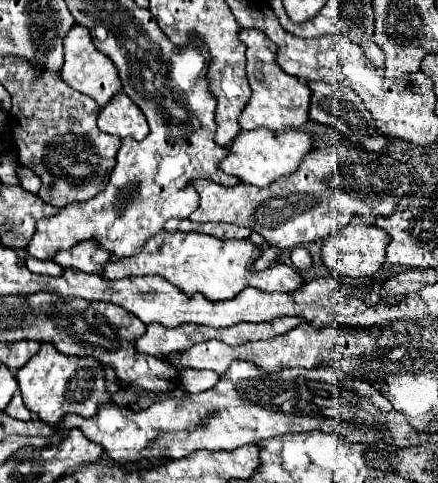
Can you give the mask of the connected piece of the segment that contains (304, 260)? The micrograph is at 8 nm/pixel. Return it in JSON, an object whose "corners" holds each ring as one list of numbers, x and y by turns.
{"corners":[[300,246,294,248,290,258,292,258,292,264,294,264,294,268,298,272,304,272,304,270,308,270,312,266,312,258,310,258,310,254,308,254,306,248,300,248]]}

